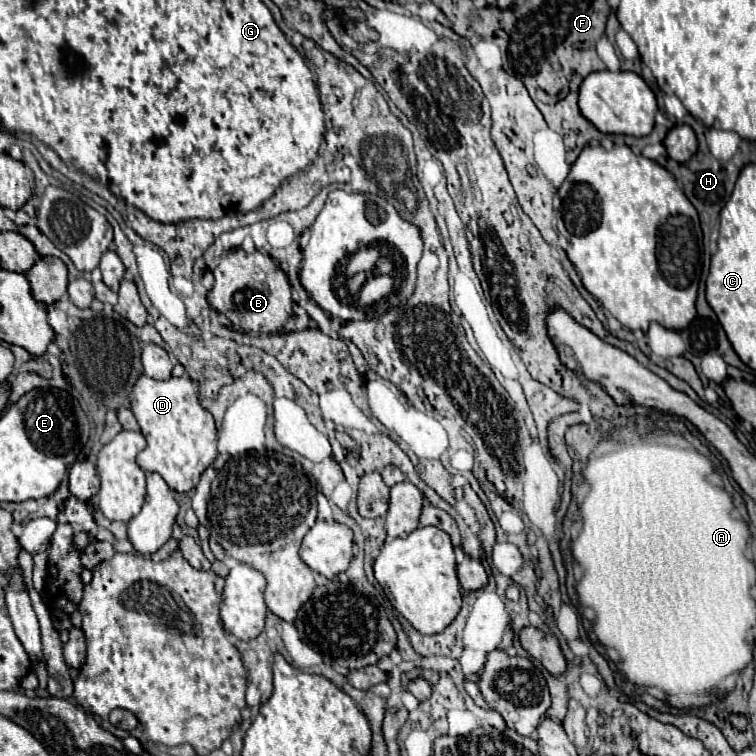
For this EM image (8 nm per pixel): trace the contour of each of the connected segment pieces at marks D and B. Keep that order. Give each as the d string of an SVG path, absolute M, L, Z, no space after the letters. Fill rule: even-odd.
M140 376L130 390L132 412L148 446L138 454L138 464L146 472L158 472L176 492L188 492L200 480L200 474L216 460L216 424L212 414L198 402L198 382L188 376L154 380Z
M232 250L222 256L220 264L214 270L214 286L208 294L208 302L214 310L226 314L236 330L258 332L258 334L276 334L282 332L286 322L292 318L292 294L288 276L282 272L276 262L262 252L246 254L244 250Z

